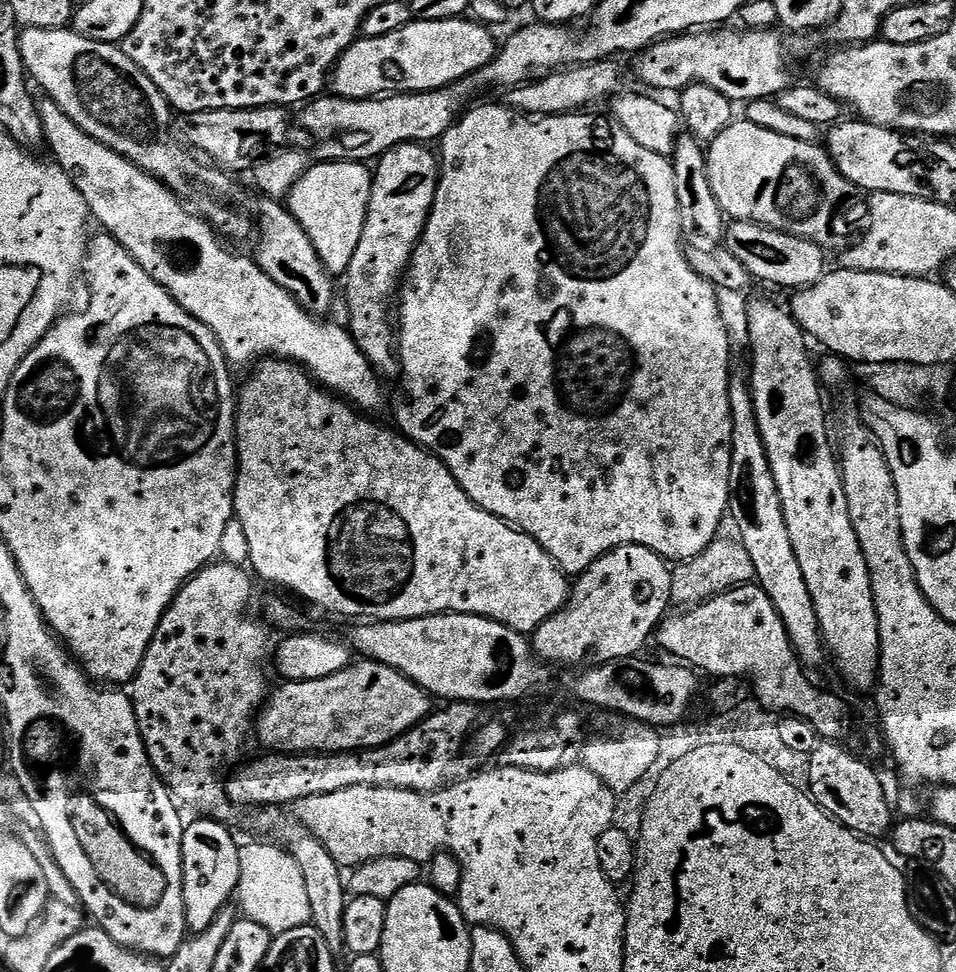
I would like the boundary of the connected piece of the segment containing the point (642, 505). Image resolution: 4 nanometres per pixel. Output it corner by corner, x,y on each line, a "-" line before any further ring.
503,103
484,104
481,108
473,107
457,119
452,128
442,137
442,167
440,181
436,187
436,197
432,203
432,213
428,216
428,225
424,235
412,255
407,273
398,293
398,355
400,358
400,376
404,380
404,392
408,395
408,405
400,412
398,428
408,439
416,441
421,448
428,449
433,456
454,474
462,490
482,510
494,514
499,520
505,520
513,528
519,528
528,536
533,536
550,555
555,558
565,574
585,572
599,556
605,556
610,550
620,548
623,544
644,544
669,562
683,562
702,554
721,535
720,523
728,512
728,499
734,496
734,469
732,466
732,410
730,390
728,389
728,359
732,348
728,345
728,328
720,317
720,300
717,289
708,280
704,280
687,261
685,241
680,241
680,202
678,186
672,161
667,156
659,156
654,150
648,150
636,141
618,122
612,124
600,116
588,114
565,114
562,116
542,116
533,118
517,112

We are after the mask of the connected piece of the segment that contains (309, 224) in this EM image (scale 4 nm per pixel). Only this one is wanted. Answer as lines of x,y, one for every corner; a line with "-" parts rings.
316,162
305,168
286,197
288,211
300,223
302,230
310,234
325,266
334,274
347,273
350,258
354,258
354,250
358,250
358,238
362,238
366,226
373,175
373,169
364,162

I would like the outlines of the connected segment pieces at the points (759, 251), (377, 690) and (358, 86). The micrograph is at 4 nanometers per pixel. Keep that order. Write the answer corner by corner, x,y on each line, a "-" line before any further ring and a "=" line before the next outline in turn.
732,220
730,236
731,232
731,243
737,258
745,264
757,281
766,280
780,288
799,290
816,284
825,272
829,271
830,264
824,257
823,250
819,248
821,245
815,240
807,240
753,220
=
361,659
359,662
353,662
348,667
343,668
338,674
330,674
330,678
318,678
317,680
294,680
291,682
281,683
281,688
269,695
262,711
258,716
258,736
269,744
269,749
279,750
284,754
299,754
301,752
355,752
357,750
367,750
369,748
380,748
384,744
389,744
391,740
397,740
399,736
403,736
405,732
415,728
433,711
433,697
425,692
420,685
411,680
408,676
404,676
397,668
391,668
385,664
379,664
377,660
=
457,18
455,20
417,20
413,19
411,24
402,26
402,30
394,30
394,34
386,34
382,38
360,38
342,54
342,58
336,63
336,67
330,77
331,87
335,95
344,96
347,100
371,100
378,96
387,96
397,92
429,92
435,88
447,88
449,84
464,79
466,76
477,72
482,66
486,66
493,60
498,51
498,40
492,37
493,29
485,26
472,18

